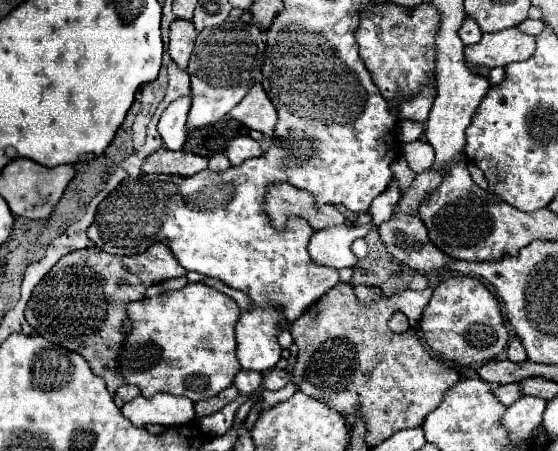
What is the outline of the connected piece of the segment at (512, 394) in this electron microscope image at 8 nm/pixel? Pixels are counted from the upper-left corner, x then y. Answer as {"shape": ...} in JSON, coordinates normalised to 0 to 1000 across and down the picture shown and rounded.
{"shape":[[[919,847],[919,851],[905,851],[905,856],[891,856],[887,860],[887,878],[905,896],[905,900],[912,900],[912,896],[919,896],[919,891],[927,891],[937,874],[934,874],[934,851],[930,847]]]}

